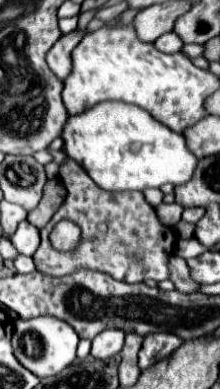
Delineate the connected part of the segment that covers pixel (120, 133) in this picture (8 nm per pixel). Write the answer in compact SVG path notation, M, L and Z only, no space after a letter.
M102 101L80 115L70 115L62 139L66 155L106 191L142 191L164 183L182 185L190 181L198 163L180 133L158 123L148 111L122 101Z

